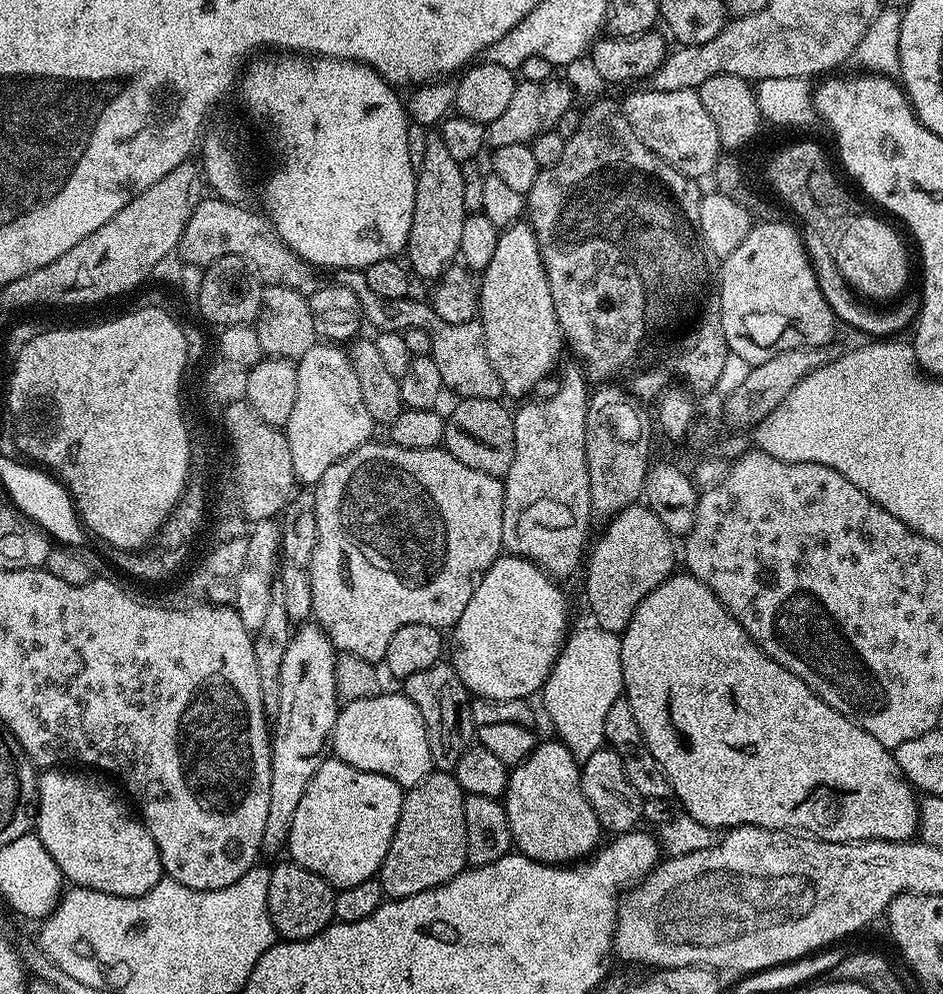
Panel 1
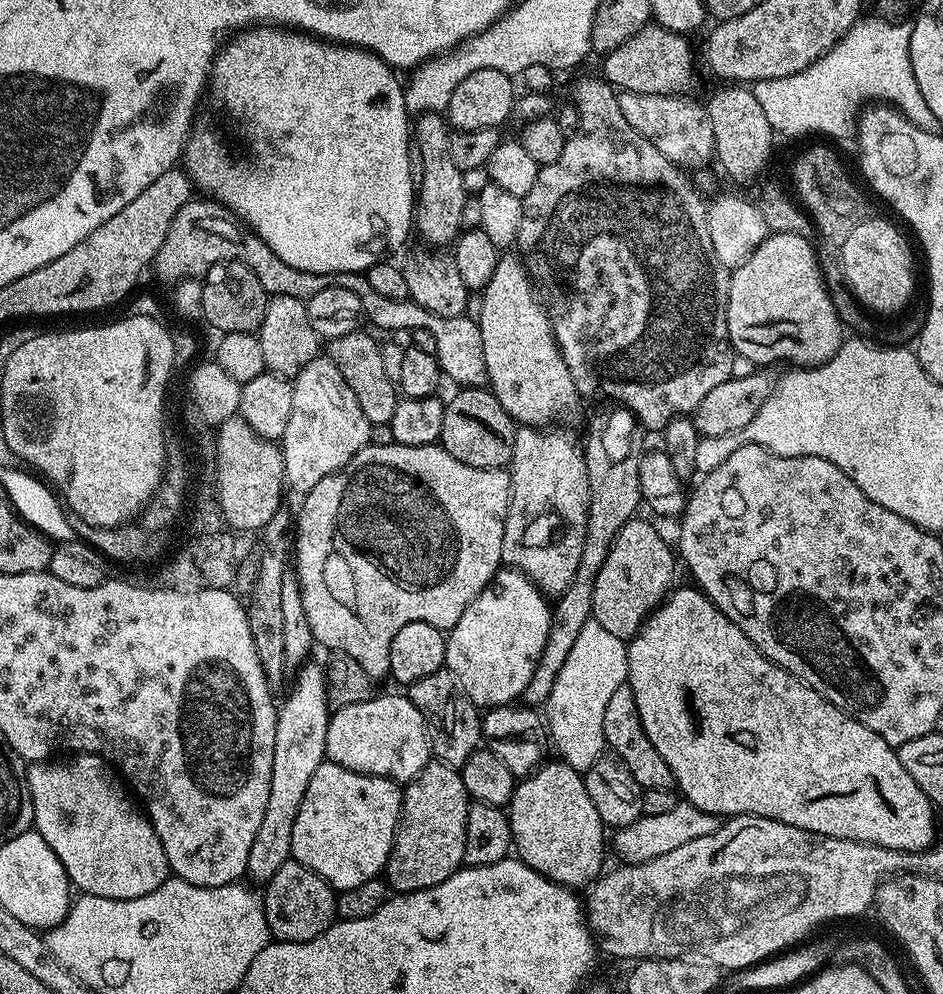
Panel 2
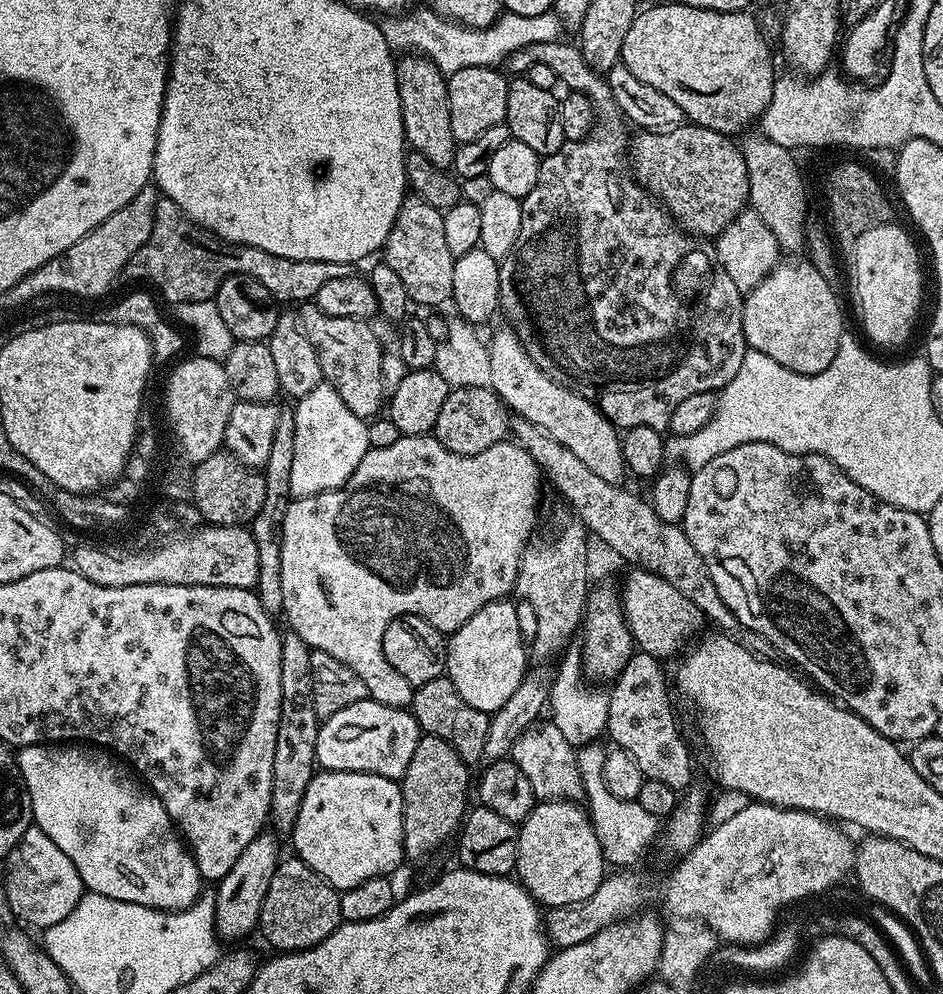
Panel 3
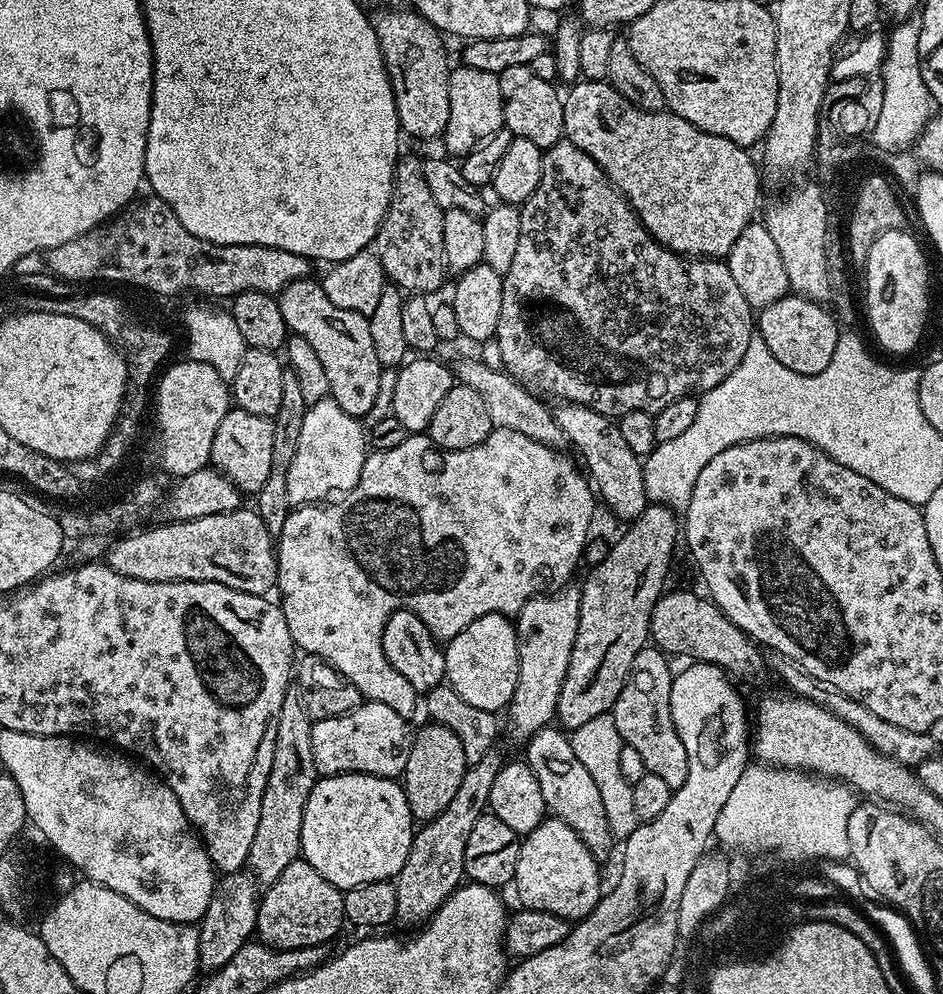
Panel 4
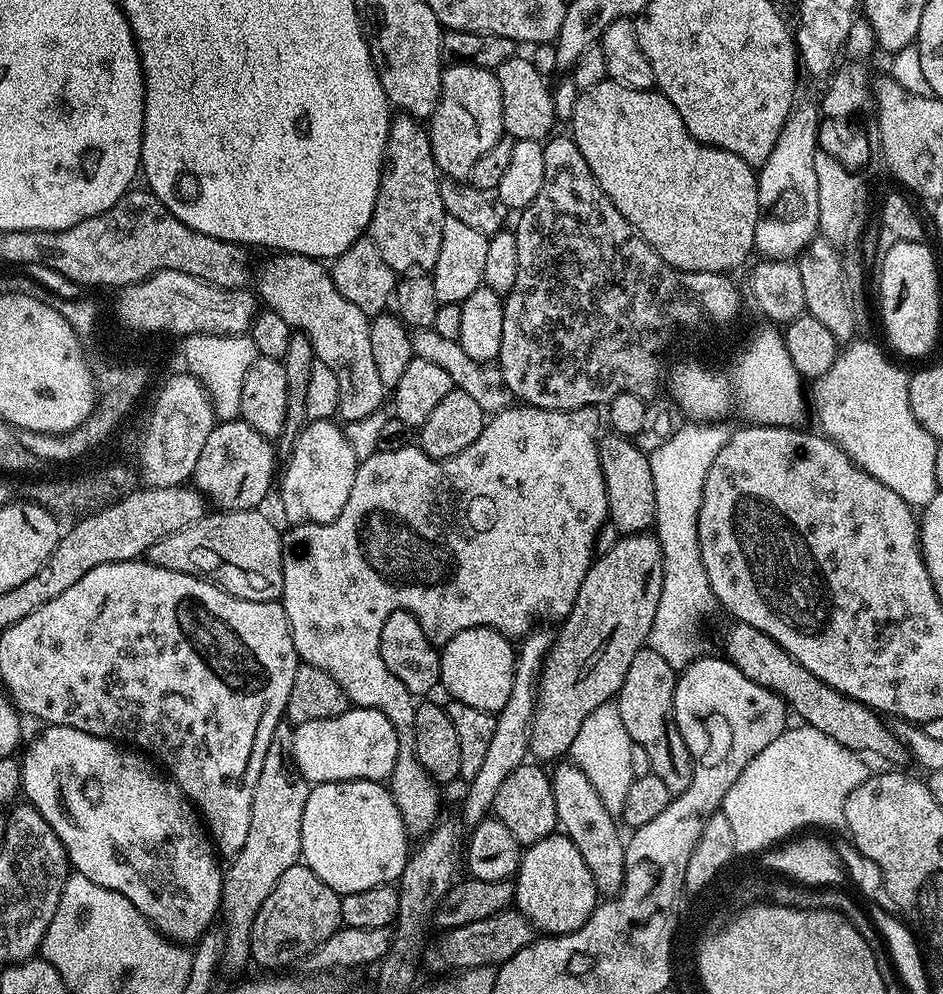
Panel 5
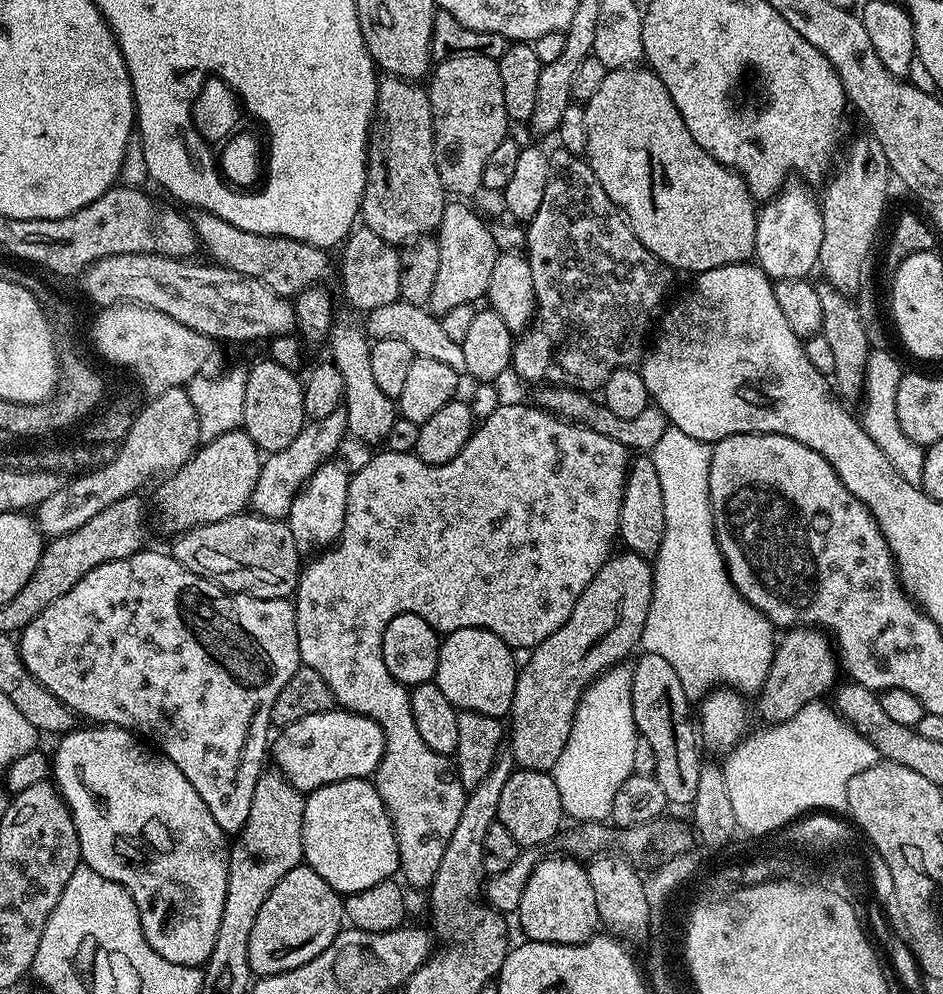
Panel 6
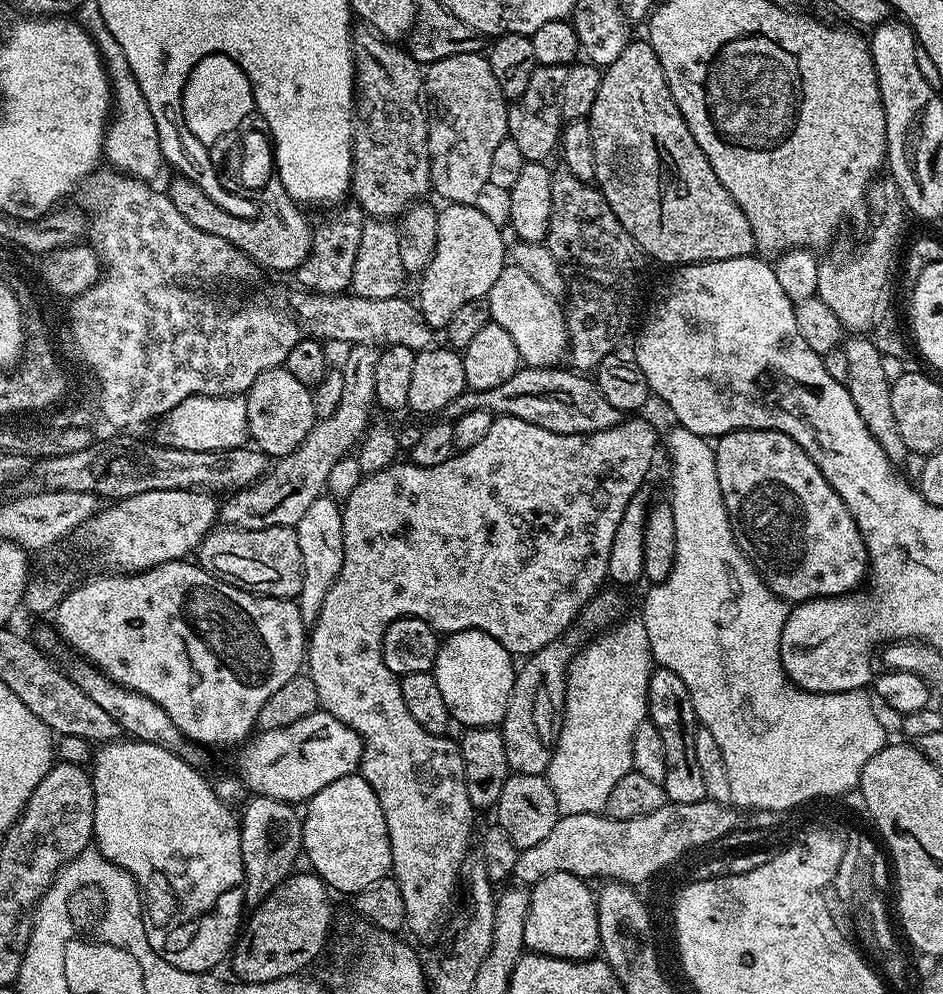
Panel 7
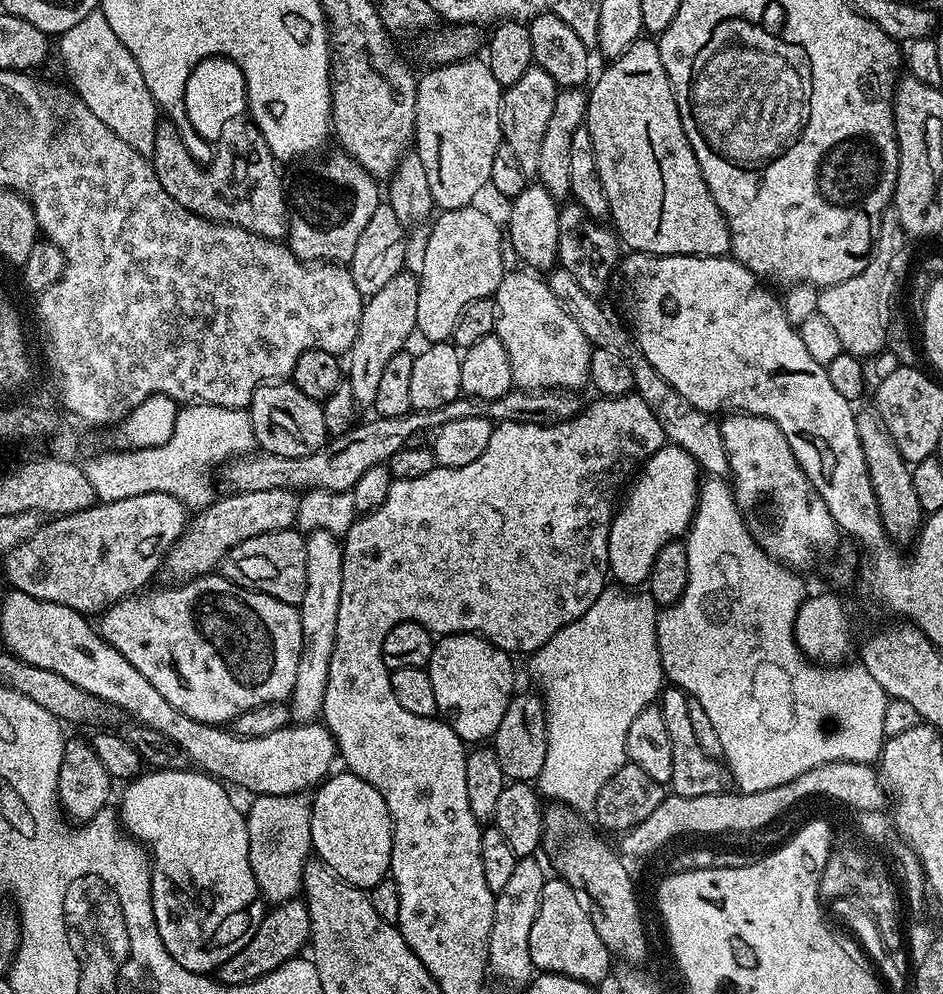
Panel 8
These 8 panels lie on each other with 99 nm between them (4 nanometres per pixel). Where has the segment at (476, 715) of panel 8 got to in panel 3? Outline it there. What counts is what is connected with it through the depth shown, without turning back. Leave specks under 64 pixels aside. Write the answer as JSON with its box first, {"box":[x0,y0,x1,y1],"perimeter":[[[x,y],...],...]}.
{"box":[446,599,530,714],"perimeter":[[[511,599],[491,600],[486,606],[482,606],[463,626],[455,629],[447,637],[448,663],[446,675],[450,682],[454,682],[458,694],[474,706],[474,710],[482,710],[489,714],[496,712],[518,690],[525,672],[530,668],[530,652],[526,647],[526,636],[520,633],[520,616],[516,608],[511,604]]]}

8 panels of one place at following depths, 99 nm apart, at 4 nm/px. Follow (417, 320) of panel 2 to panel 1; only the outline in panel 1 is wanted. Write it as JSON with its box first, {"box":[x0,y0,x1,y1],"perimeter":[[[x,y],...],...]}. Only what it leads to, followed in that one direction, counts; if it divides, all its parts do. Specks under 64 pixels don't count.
{"box":[338,268,504,400],"perimeter":[[[342,268],[338,272],[338,282],[354,294],[358,294],[360,305],[365,314],[370,314],[373,329],[381,332],[403,332],[405,328],[426,330],[430,334],[432,356],[438,362],[438,371],[442,374],[442,382],[449,393],[457,392],[457,397],[469,400],[470,398],[486,398],[500,400],[504,396],[504,387],[494,370],[490,366],[490,354],[486,354],[484,328],[479,319],[470,322],[442,322],[432,308],[431,303],[412,300],[411,295],[402,298],[381,298],[374,294],[370,282],[366,282],[363,270]]]}

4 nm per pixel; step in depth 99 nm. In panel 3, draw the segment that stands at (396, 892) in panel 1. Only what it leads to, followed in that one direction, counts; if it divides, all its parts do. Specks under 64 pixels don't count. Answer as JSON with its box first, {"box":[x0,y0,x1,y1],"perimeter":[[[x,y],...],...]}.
{"box":[398,735,470,861],"perimeter":[[[421,735],[418,746],[414,746],[410,766],[406,766],[404,775],[398,781],[404,803],[404,854],[409,861],[426,859],[435,848],[442,847],[451,836],[453,839],[459,833],[470,808],[468,772],[469,765],[458,758],[450,742]]]}

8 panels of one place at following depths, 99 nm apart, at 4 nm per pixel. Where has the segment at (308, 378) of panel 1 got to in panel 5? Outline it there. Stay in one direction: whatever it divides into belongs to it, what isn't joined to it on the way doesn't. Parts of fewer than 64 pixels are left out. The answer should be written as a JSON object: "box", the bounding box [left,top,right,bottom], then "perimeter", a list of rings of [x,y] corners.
{"box":[278,419,358,526],"perimeter":[[[335,419],[305,423],[287,460],[288,469],[278,480],[280,504],[289,520],[287,523],[295,526],[334,522],[334,518],[342,514],[346,498],[350,498],[350,486],[354,486],[358,463],[354,450],[350,450],[350,442],[346,442],[343,427]]]}

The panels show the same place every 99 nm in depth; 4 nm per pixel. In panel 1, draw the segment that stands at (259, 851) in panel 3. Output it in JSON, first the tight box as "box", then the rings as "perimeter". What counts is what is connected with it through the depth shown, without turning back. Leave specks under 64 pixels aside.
{"box":[262,622,338,853],"perimeter":[[[315,622],[301,623],[293,631],[292,640],[286,646],[286,658],[282,658],[282,691],[278,702],[278,714],[274,718],[274,727],[270,732],[272,738],[270,807],[266,813],[266,830],[262,830],[262,849],[265,853],[276,852],[279,848],[281,851],[287,845],[290,825],[294,823],[298,802],[302,802],[302,794],[306,794],[306,786],[310,786],[310,778],[314,778],[318,766],[326,758],[326,749],[332,738],[338,711],[338,697],[334,686],[334,666],[337,655],[338,650],[332,645],[332,639]]]}

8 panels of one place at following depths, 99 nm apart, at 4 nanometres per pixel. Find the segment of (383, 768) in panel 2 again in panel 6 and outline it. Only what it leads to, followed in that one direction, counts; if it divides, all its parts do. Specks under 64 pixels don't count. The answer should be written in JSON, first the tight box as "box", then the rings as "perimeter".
{"box":[272,710,384,793],"perimeter":[[[333,710],[322,714],[310,714],[310,718],[301,718],[290,726],[279,729],[276,745],[272,748],[275,767],[302,793],[310,793],[315,788],[321,788],[343,780],[362,780],[371,777],[377,766],[382,762],[384,753],[384,735],[382,726],[368,716],[357,712]]]}

